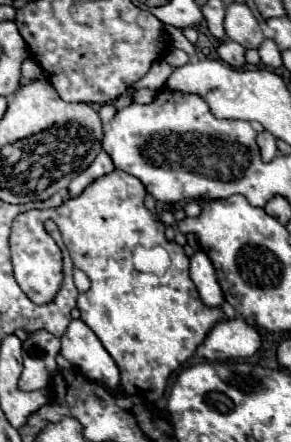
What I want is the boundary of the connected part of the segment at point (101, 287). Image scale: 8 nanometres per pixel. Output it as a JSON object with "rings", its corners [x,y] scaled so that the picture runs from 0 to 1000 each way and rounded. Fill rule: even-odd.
{"rings":[[[392,385],[385,394],[364,394],[316,412],[268,448],[227,452],[206,471],[158,475],[158,489],[206,511],[213,543],[241,570],[254,602],[275,606],[316,638],[309,656],[268,670],[261,692],[282,710],[282,729],[316,742],[371,801],[399,814],[419,846],[419,882],[433,891],[474,891],[509,910],[543,910],[564,896],[584,846],[674,796],[722,742],[749,729],[756,697],[715,697],[694,688],[674,647],[646,624],[646,579],[632,575],[625,557],[564,538],[564,511],[543,502],[543,484],[502,475],[495,443],[502,425],[474,403],[419,385]],[[536,552],[564,557],[584,575],[591,597],[577,615],[564,624],[474,615],[454,602],[460,561],[515,561]]]}

